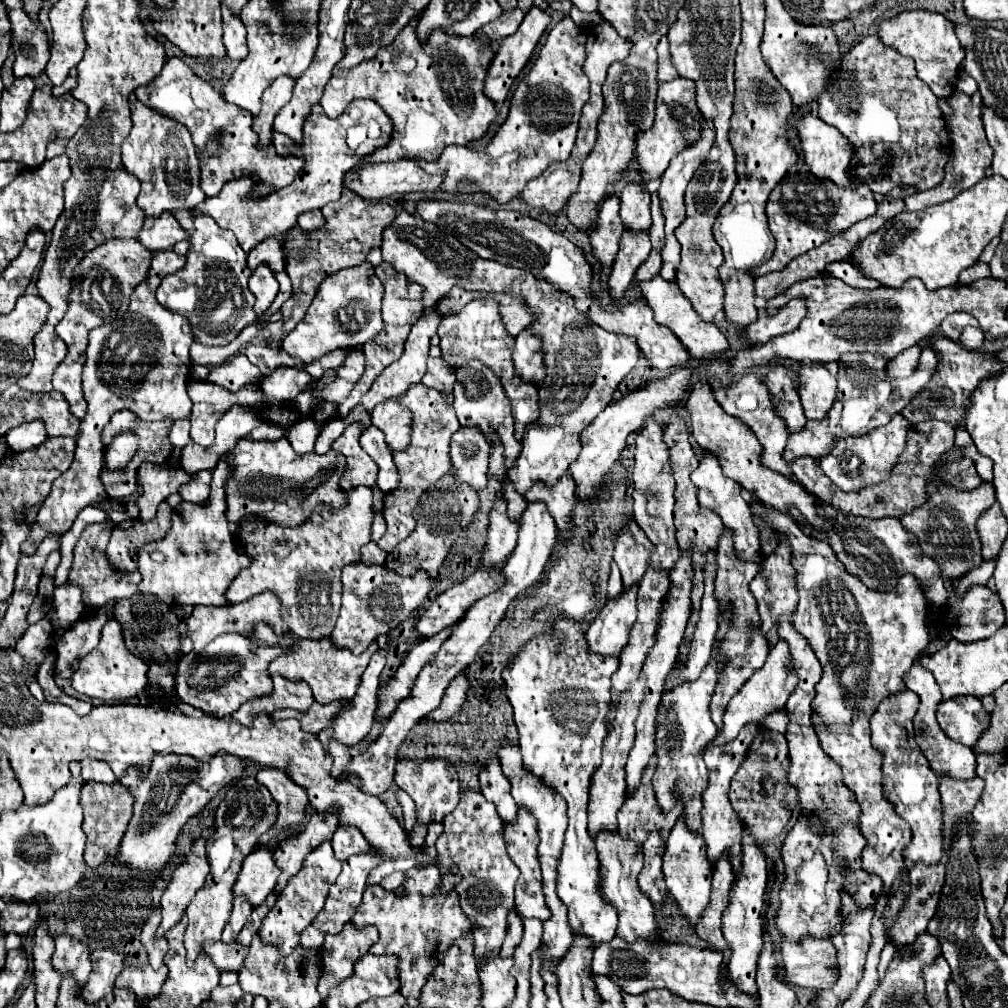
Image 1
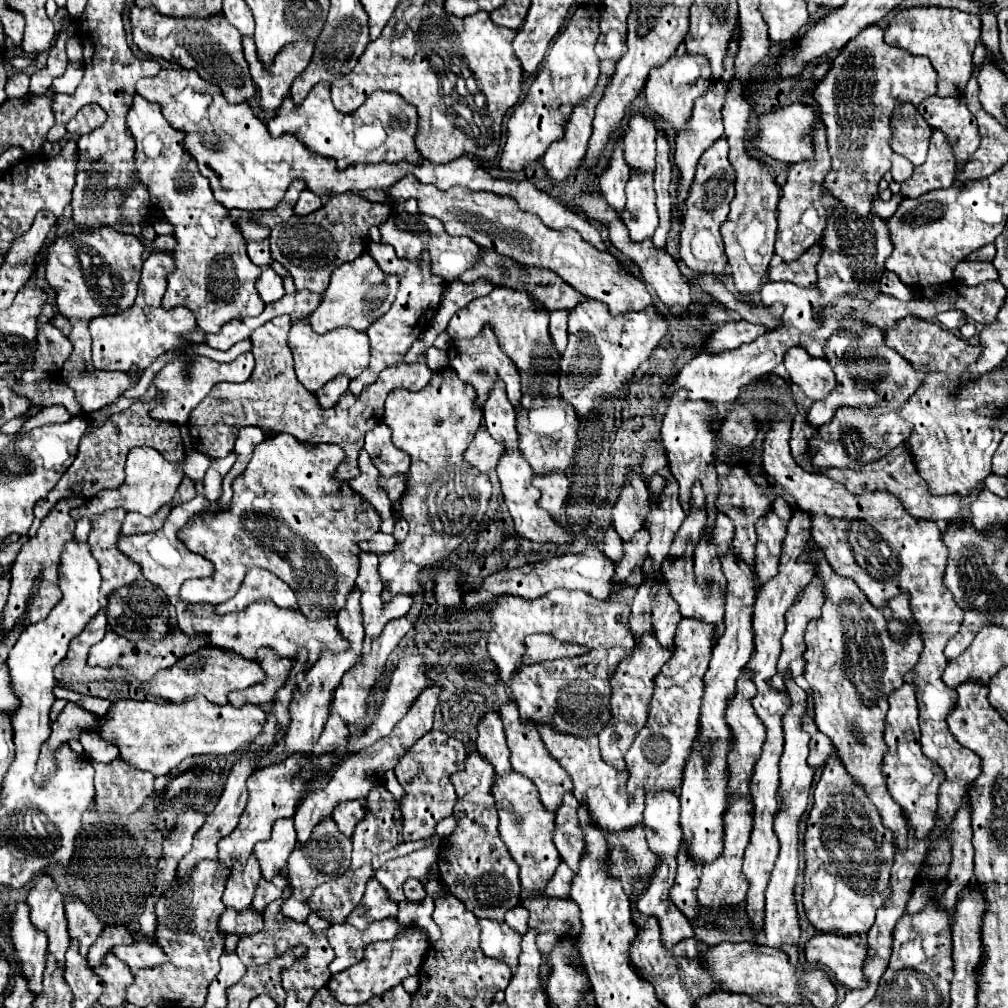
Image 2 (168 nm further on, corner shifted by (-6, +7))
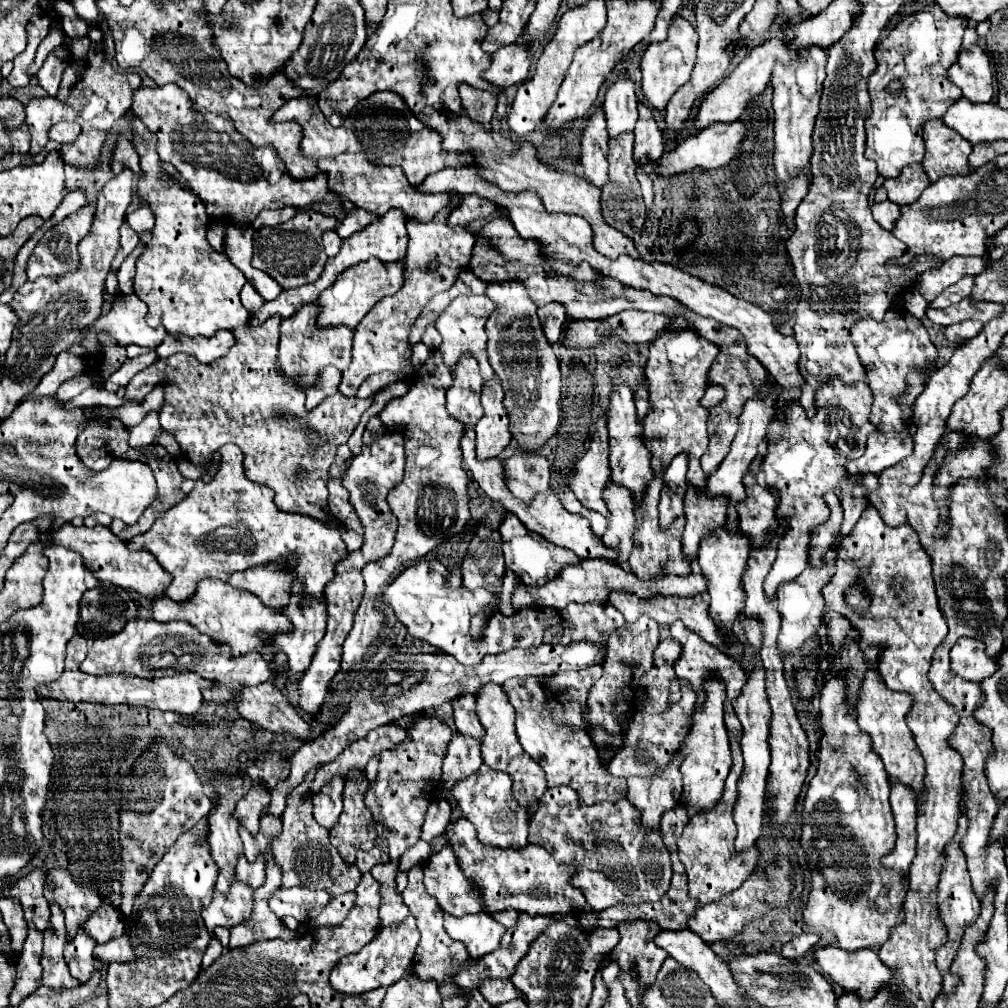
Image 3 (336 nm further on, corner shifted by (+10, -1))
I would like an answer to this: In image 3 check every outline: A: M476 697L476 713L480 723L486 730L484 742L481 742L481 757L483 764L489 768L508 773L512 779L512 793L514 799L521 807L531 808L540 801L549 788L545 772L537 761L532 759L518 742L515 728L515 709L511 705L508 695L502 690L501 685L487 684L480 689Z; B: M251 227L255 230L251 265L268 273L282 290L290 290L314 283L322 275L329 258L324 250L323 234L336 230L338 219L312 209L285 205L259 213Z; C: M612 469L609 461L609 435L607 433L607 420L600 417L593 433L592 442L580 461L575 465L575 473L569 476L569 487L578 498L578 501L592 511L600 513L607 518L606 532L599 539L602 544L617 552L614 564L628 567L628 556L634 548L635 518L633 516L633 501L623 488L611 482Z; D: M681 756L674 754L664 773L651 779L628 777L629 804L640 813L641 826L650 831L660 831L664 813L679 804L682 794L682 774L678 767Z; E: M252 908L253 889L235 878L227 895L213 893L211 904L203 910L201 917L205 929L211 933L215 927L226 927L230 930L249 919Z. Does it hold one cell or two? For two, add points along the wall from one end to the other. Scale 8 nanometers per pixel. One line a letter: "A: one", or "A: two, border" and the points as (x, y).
A: one
B: two, border (299, 208), (294, 216), (288, 220), (273, 226), (265, 225), (255, 230)
C: two, border (610, 481), (603, 493), (605, 505), (609, 511), (609, 518)
D: one
E: one

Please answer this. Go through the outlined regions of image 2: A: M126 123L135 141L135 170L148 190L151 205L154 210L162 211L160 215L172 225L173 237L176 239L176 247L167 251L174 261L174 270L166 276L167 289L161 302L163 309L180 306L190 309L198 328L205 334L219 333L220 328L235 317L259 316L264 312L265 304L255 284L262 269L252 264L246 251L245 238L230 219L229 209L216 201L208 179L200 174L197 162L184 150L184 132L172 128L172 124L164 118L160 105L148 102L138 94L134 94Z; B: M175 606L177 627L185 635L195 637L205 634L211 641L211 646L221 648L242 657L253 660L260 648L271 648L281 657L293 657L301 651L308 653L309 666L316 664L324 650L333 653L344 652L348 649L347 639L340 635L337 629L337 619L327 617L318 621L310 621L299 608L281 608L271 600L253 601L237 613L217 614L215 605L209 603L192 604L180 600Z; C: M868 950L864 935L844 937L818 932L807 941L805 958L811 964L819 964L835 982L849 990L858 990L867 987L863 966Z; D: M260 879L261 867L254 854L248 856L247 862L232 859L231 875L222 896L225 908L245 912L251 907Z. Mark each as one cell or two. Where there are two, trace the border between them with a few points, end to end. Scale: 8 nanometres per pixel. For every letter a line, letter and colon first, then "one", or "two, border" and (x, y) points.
A: one
B: one
C: one
D: one

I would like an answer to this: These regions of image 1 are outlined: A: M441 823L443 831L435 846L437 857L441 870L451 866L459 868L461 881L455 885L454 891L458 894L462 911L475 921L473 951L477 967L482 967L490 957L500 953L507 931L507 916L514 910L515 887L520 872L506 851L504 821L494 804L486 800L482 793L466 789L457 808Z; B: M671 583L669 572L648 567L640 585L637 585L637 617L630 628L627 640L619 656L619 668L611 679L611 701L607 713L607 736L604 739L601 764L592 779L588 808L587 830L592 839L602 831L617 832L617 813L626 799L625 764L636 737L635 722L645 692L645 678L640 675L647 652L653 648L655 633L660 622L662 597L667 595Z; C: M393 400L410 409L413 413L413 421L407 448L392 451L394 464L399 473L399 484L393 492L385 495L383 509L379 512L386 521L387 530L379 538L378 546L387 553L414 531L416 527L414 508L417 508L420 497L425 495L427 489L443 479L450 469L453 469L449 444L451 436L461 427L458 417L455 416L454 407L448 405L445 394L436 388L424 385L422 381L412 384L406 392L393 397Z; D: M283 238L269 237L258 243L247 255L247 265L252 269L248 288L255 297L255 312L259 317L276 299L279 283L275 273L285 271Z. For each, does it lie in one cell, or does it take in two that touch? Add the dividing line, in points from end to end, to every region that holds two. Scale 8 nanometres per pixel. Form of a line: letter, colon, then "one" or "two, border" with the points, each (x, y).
A: one
B: two, border (639, 674), (618, 698), (608, 731)
C: one
D: two, border (252, 270), (261, 263), (265, 263), (275, 272)

